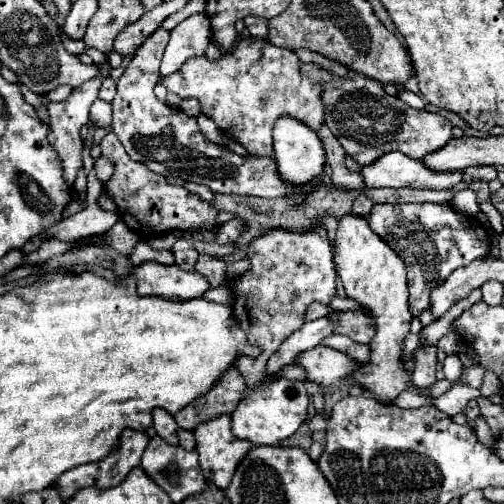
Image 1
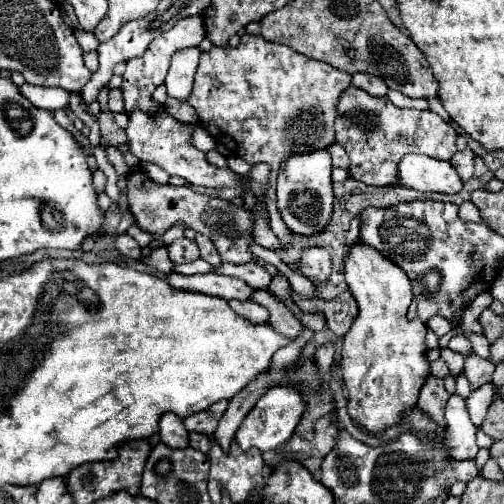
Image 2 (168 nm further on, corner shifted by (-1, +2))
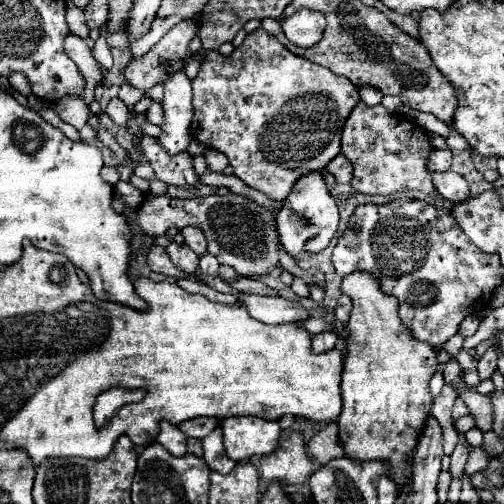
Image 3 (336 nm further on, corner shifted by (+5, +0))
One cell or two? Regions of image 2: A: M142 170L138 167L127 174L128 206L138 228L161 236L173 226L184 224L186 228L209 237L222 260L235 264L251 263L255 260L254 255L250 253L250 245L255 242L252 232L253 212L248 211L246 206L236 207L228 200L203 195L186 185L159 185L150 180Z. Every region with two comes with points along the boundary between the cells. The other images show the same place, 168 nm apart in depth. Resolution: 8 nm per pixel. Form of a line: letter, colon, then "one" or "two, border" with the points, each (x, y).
A: one

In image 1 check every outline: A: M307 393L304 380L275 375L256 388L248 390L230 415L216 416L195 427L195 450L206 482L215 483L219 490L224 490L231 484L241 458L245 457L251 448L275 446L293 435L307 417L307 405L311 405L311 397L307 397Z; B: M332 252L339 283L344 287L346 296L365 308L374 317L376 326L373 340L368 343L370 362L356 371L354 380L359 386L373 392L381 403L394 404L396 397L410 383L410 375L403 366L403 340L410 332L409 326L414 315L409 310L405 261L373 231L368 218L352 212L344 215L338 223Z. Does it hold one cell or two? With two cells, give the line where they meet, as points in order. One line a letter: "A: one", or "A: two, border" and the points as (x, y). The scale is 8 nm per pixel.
A: two, border (230, 415), (231, 431), (237, 437), (246, 438), (254, 445)
B: one

